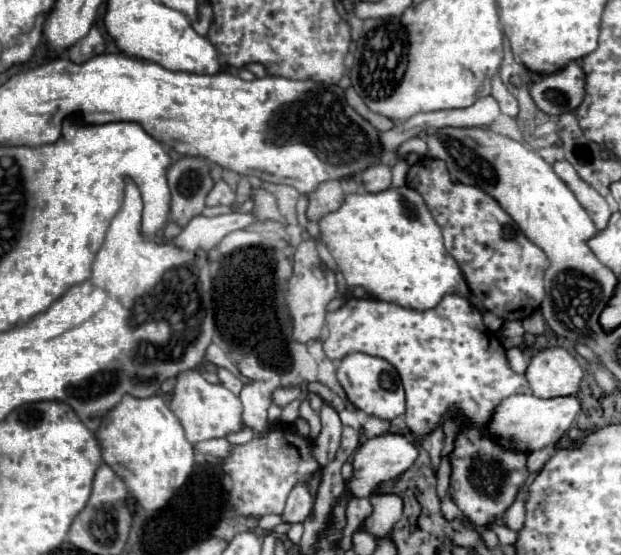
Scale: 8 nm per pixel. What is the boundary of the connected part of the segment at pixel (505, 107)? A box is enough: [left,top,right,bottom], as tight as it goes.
[492,73,518,117]

